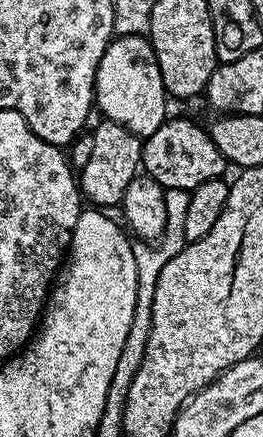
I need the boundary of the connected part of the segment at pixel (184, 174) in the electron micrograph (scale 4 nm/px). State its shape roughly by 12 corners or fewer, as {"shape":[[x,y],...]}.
{"shape":[[169,117],[143,139],[145,175],[191,192],[229,167],[210,134]]}

